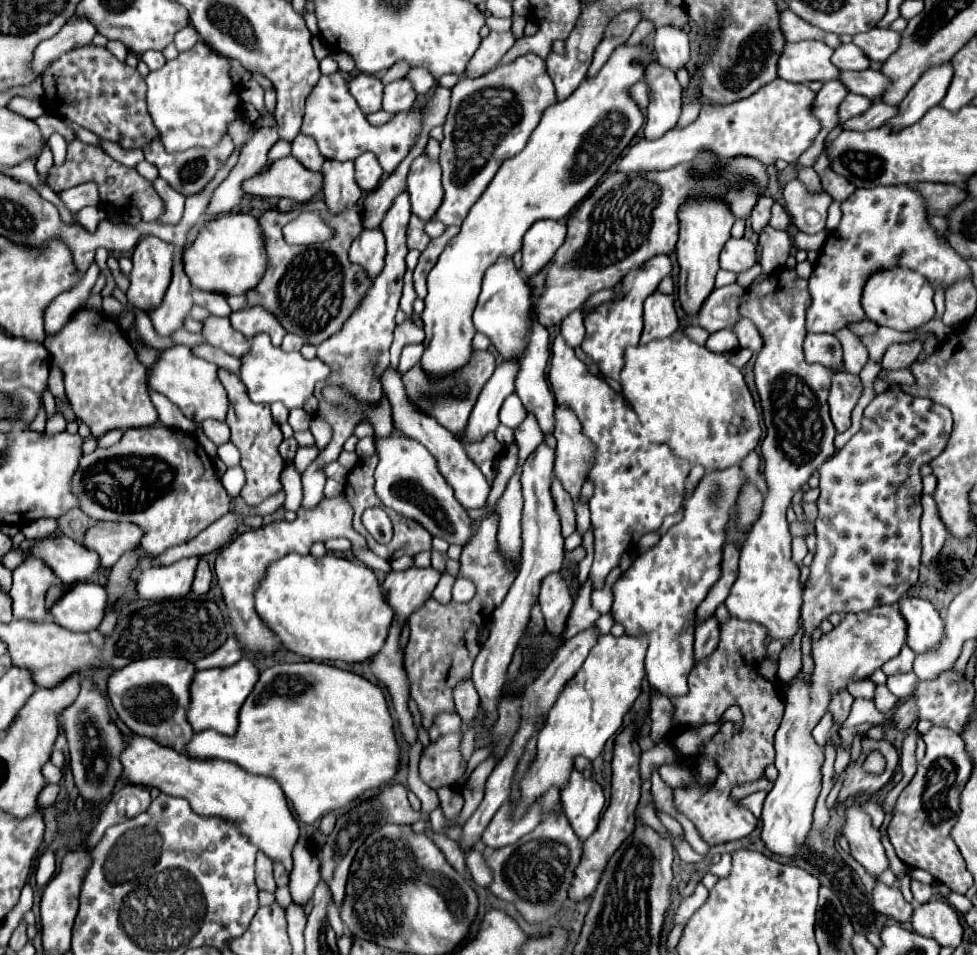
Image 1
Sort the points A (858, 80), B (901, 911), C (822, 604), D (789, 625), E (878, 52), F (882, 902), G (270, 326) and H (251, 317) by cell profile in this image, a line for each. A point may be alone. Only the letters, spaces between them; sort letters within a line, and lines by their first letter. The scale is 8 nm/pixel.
A
B F
C
D
E
G H

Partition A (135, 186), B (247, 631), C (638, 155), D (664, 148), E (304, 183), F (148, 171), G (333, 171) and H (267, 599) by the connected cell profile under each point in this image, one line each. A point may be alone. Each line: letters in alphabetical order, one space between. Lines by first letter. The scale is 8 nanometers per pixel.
A
B
C D
E
F
G
H

